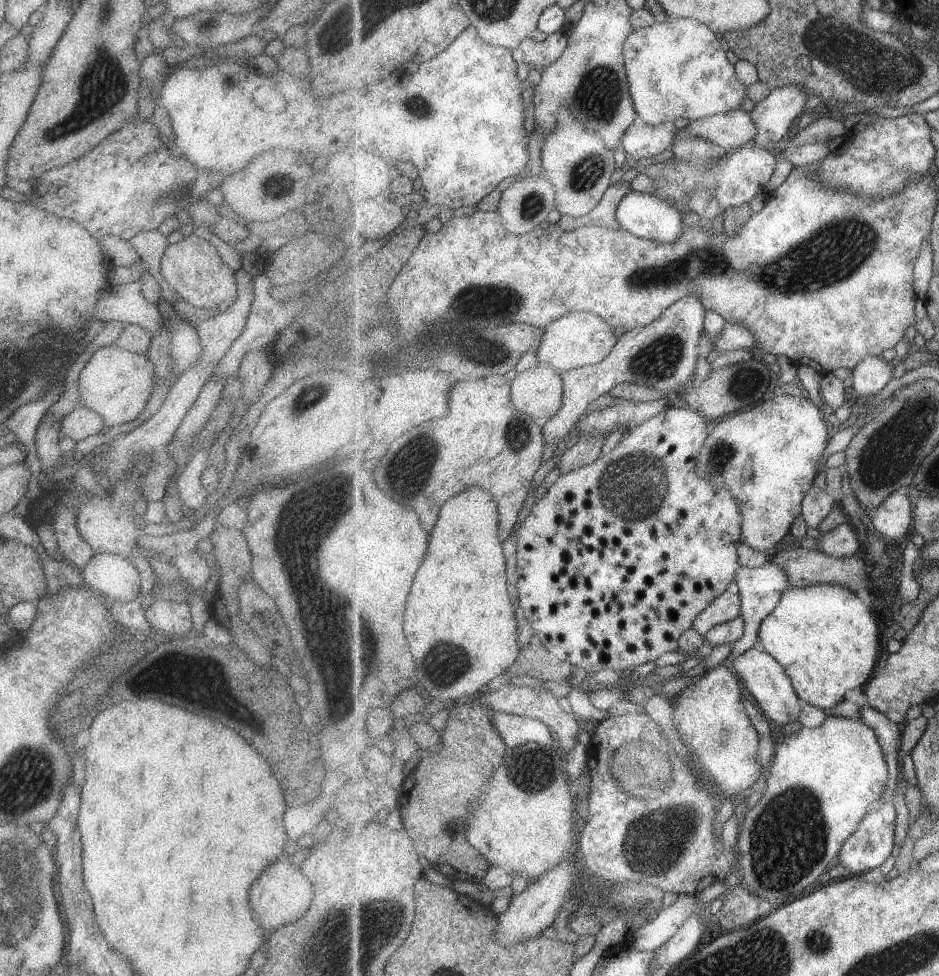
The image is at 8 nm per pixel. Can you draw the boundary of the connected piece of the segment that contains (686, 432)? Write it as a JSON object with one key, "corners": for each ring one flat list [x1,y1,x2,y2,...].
{"corners":[[670,407,661,410,647,422,639,424,634,430,625,432,615,447,598,460,585,464,573,472,560,474,545,496,537,498,530,514,520,528,513,533,516,543,516,591,518,605,525,608,527,620,531,620,533,630,543,640,543,645,560,660,567,661,573,666,581,666,591,675,602,669,617,670,628,673,635,666,657,660,663,654,679,651,681,636,694,628,695,620,705,608,711,606,729,584,736,581,739,565,739,548,743,538,743,512,735,496,727,490,713,484,711,480,703,480,697,472,699,452,703,450,709,438,709,419,699,412,688,408]]}

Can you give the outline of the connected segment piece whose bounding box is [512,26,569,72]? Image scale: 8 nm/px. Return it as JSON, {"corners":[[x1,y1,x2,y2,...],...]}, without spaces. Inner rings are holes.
{"corners":[[568,26,557,30,542,41,537,41,533,37,525,38,517,48,512,50,513,58,517,64,530,64,542,72,543,68,551,66,555,60,563,56,568,46,568,38]]}

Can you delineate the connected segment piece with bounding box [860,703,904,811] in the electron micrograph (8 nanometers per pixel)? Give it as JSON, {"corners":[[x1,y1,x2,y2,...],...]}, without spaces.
{"corners":[[869,703,862,706,861,718,865,724,873,726,875,734,879,738,879,744,885,752,887,764,889,765,889,782,887,782,887,791,883,798,877,804,871,806,870,811,874,811,883,804,892,803,897,794,897,783,901,779,901,738,903,738,904,724,897,724,883,712,879,712,876,707]]}

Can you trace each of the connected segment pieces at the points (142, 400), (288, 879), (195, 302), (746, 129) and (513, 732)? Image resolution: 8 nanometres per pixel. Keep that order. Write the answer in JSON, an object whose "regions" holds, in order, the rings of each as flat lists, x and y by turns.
{"regions":[[[117,345,101,346,85,359,86,365,79,373,78,400,79,404,99,414,104,427,115,427,134,421,145,408,154,388,154,367,146,355,139,355,121,350]],[[279,858,253,882,249,892,249,908,263,930,273,930,299,920,299,916,303,916,303,912,309,908,311,896,313,886,305,880,305,876,301,876,301,870,291,866,285,858]],[[188,234,173,245,167,245,158,269,158,275,172,288,179,299,199,309,223,313,238,299,235,273,221,260,219,250,209,242]],[[731,110,691,121,686,127,677,130,670,149,672,150,681,138,703,138,719,144,722,148,735,150,751,140,754,141,757,132,757,124,749,112]],[[497,712,493,724,508,750,515,750,518,745,529,742,546,745,552,749,558,745,558,737,551,734,547,722,542,719]]]}

